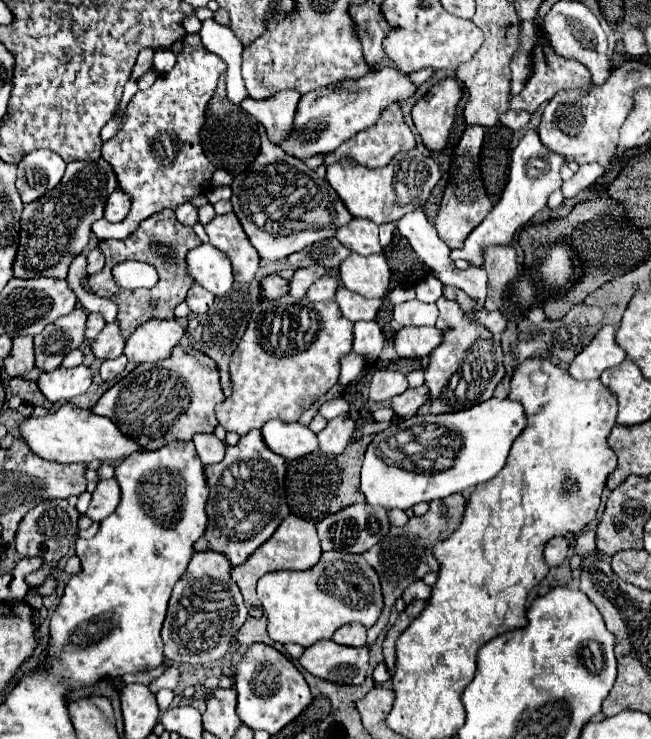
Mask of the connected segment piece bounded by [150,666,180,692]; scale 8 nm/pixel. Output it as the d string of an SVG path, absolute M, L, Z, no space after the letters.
M170 666L160 678L156 678L152 684L150 684L150 690L152 692L158 692L160 688L176 688L180 682L180 670L176 666Z

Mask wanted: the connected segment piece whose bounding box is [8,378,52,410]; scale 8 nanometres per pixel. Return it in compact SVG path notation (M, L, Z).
M12 378L12 380L8 382L8 388L10 388L12 394L20 396L20 398L22 398L26 404L30 404L30 406L42 406L42 408L46 408L46 410L52 408L52 402L46 400L46 396L42 396L42 392L40 392L40 388L38 388L38 384L36 384L34 380Z

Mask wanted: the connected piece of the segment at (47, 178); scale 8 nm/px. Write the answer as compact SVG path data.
M34 150L18 164L16 188L24 204L38 200L46 190L58 186L64 176L66 162L50 150Z

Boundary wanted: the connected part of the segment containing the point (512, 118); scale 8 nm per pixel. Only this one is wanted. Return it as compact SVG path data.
M508 110L508 112L504 112L504 114L500 116L500 122L502 122L504 126L512 128L512 130L522 130L522 128L526 128L528 120L530 120L530 114L528 114L528 112Z

